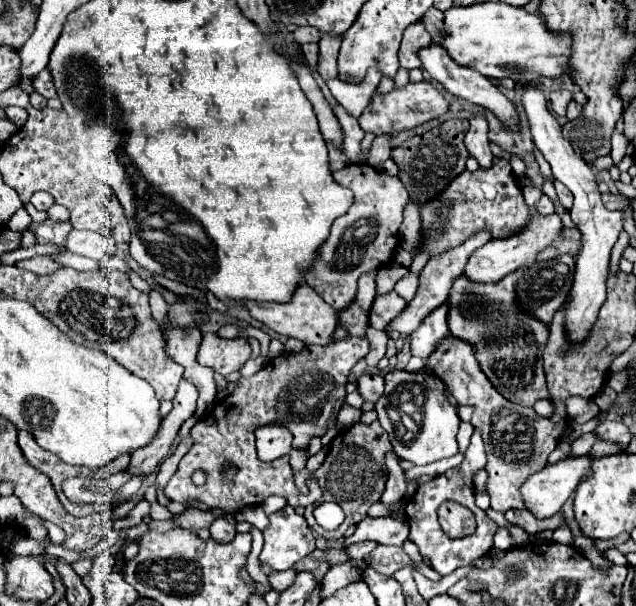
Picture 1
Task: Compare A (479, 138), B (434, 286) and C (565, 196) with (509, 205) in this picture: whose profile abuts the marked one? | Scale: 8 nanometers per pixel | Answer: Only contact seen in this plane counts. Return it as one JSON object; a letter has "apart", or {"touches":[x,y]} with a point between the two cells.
{"A":{"touches":[489,167]},"B":{"touches":[464,240]},"C":"apart"}

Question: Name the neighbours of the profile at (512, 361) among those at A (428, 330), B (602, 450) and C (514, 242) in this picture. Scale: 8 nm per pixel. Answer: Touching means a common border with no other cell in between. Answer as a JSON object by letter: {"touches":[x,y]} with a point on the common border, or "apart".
{"A":{"touches":[447,315]},"B":"apart","C":{"touches":[489,282]}}

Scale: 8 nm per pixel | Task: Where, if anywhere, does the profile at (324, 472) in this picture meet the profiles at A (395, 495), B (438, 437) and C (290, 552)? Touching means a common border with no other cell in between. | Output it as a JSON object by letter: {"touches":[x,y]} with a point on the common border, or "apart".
{"A":{"touches":[387,474]},"B":{"touches":[385,433]},"C":{"touches":[309,525]}}

